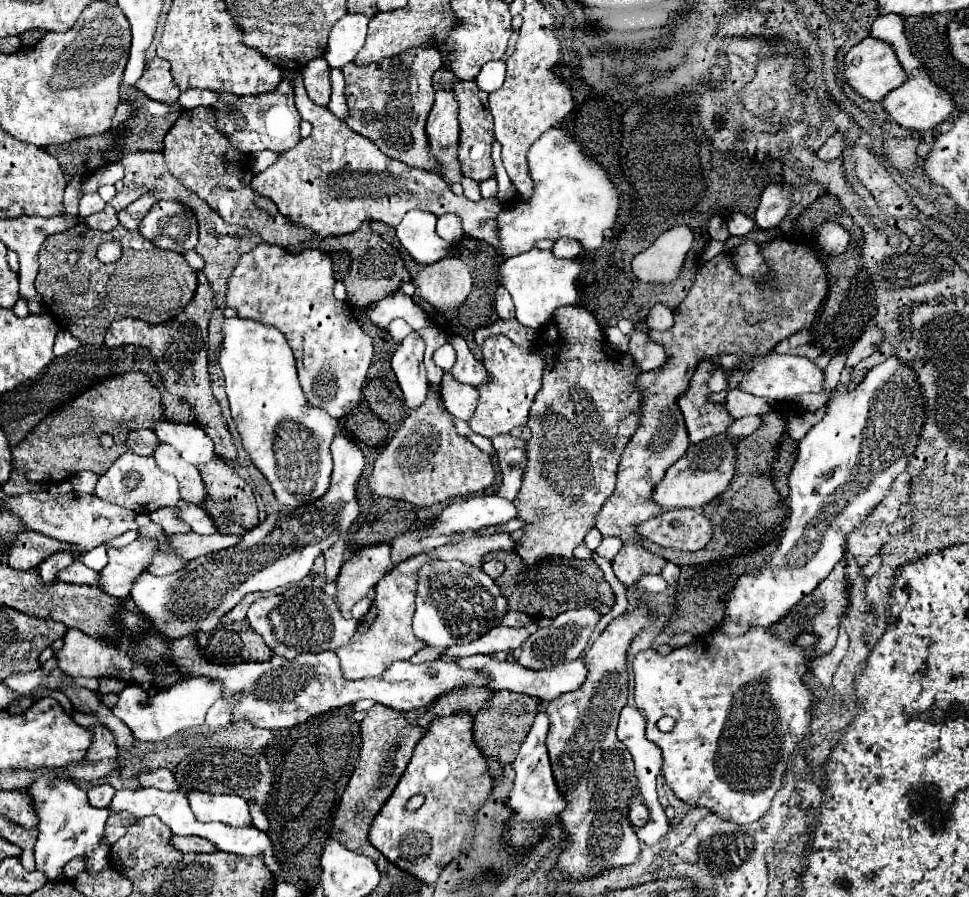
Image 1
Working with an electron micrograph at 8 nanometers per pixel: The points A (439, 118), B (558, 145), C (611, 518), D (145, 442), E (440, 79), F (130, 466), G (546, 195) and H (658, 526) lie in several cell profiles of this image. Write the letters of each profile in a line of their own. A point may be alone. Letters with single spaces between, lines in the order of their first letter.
A
B G
C
D
E
F
H

